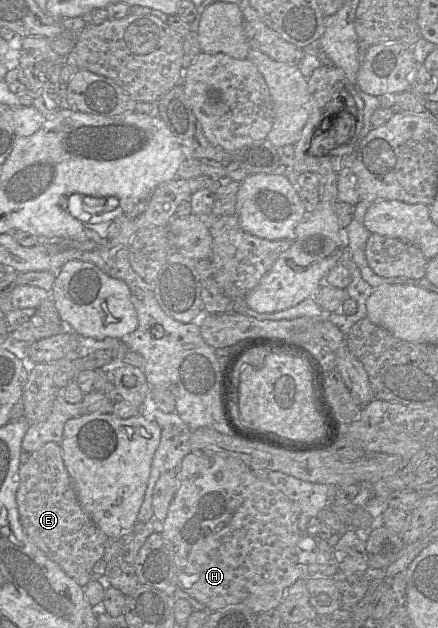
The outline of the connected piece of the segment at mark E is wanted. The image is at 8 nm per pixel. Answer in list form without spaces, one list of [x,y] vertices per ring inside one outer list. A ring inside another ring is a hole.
[[[48,442],[30,453],[28,460],[18,470],[16,502],[20,522],[29,539],[81,587],[91,580],[94,565],[103,557],[107,536],[96,526],[80,505],[72,480],[64,465],[60,444]]]

